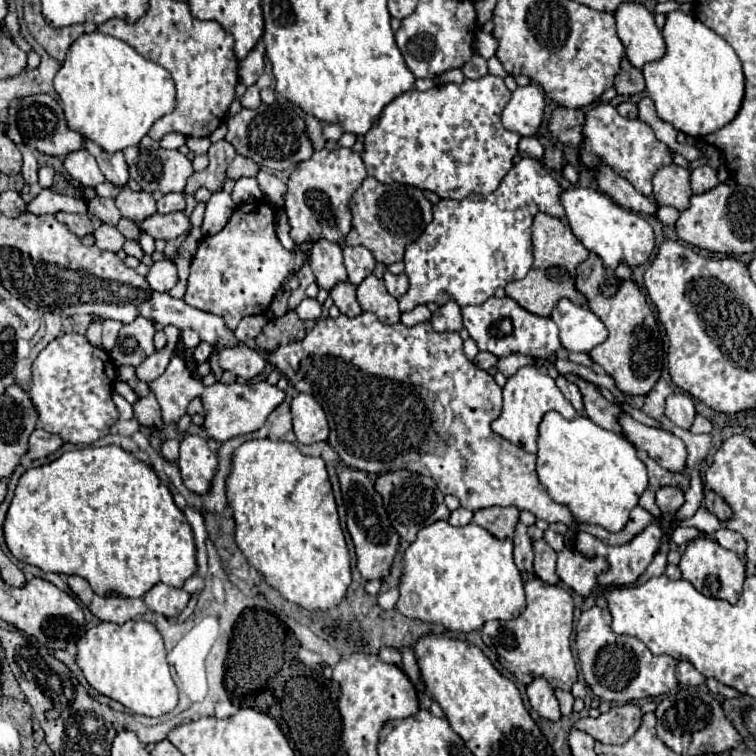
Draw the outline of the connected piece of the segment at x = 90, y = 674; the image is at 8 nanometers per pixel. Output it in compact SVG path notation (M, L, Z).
M130 619L122 625L102 621L84 633L76 647L76 663L98 693L120 701L132 713L146 717L160 717L176 707L178 691L166 661L164 641L152 623L142 619Z

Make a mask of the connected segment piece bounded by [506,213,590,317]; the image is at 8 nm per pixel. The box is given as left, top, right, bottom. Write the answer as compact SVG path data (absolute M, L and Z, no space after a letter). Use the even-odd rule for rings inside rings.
M538 213L532 223L532 243L534 243L534 267L528 271L524 279L512 281L506 285L506 295L518 301L526 311L534 315L548 317L554 305L562 297L570 297L576 305L586 305L586 297L576 291L576 267L588 259L590 251L576 239L572 229L546 213Z

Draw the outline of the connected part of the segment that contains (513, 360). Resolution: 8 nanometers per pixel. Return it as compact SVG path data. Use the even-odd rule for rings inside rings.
M512 353L512 355L500 357L496 367L498 367L500 373L504 373L504 377L512 377L522 365L534 365L534 359L532 357L522 357L520 353Z

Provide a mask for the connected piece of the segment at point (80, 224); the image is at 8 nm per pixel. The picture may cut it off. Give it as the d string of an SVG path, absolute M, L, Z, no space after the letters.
M56 213L54 215L60 223L64 223L74 235L84 237L88 233L94 233L94 229L100 225L100 221L92 215L72 215L72 213Z

